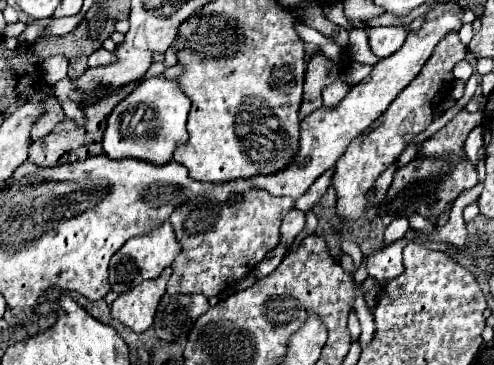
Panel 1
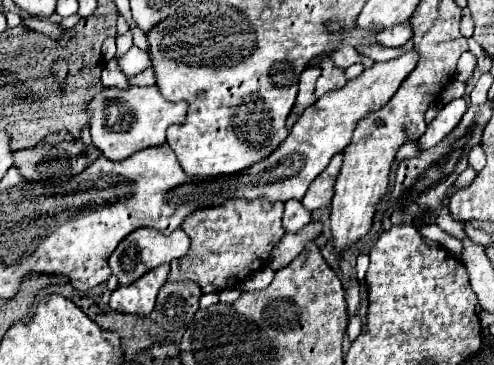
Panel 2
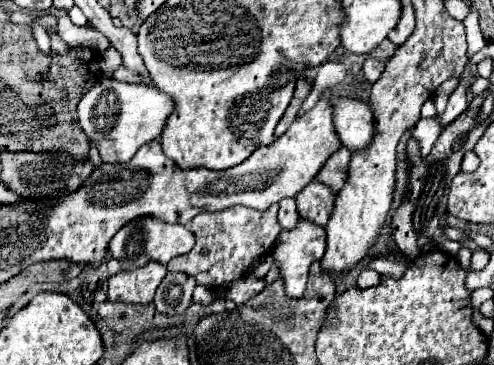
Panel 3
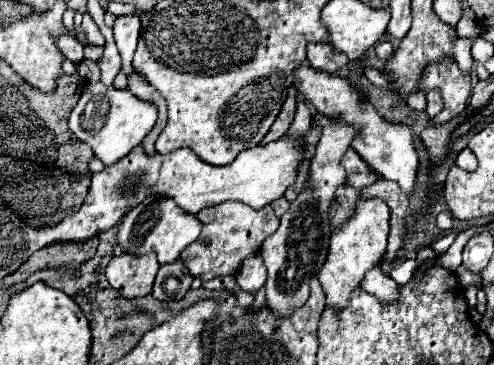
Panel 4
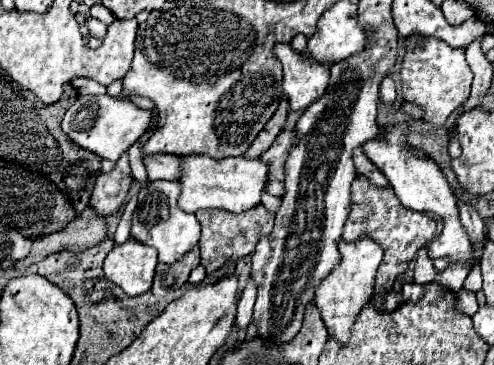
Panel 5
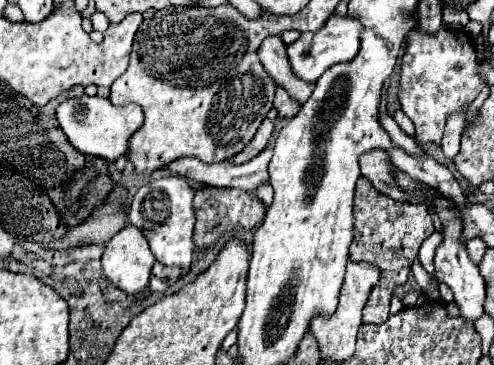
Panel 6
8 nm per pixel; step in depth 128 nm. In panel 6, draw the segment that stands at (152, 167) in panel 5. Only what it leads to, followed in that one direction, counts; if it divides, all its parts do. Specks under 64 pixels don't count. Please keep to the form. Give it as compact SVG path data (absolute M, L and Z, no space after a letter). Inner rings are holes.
M274 142L266 146L264 152L260 152L256 158L242 166L234 166L230 162L218 162L218 164L204 164L196 158L180 158L168 164L168 170L172 174L180 174L182 178L190 178L200 184L226 188L236 186L242 190L256 190L262 184L268 184L268 162L274 152Z

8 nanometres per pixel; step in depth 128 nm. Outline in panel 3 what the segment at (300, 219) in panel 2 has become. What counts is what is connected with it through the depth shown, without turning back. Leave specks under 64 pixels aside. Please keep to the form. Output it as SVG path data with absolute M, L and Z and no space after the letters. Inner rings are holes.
M284 198L284 200L280 202L280 214L278 214L278 220L280 220L280 224L282 224L284 230L296 228L300 216L298 216L296 200L294 200L294 198Z

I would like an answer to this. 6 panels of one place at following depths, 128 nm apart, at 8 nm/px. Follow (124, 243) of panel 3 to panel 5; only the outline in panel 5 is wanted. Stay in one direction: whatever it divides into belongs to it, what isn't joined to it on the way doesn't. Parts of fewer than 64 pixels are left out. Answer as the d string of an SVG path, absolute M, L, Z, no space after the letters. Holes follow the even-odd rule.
M176 180L148 182L146 188L142 188L138 194L138 208L132 214L130 236L146 246L156 248L160 262L176 262L200 238L200 224L198 224L196 216L178 208L178 204L176 204L178 196L180 196L180 184Z

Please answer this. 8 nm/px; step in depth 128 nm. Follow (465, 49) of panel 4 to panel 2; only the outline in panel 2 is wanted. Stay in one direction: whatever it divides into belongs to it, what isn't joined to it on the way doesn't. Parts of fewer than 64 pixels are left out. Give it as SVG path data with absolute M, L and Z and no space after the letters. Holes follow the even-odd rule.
M464 98L452 100L450 104L446 104L440 110L440 114L428 124L426 134L418 140L418 148L420 150L428 150L434 144L438 144L444 136L448 136L458 126L458 122L462 120L462 116L464 116L466 110L468 110L468 104L466 104Z

